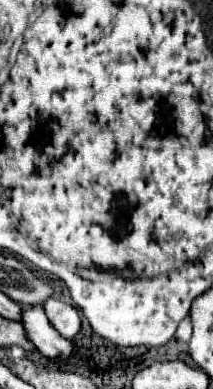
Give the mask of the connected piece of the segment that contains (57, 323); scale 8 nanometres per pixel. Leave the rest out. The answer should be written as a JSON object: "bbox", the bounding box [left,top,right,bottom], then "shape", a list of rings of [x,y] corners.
{"bbox":[44,297,80,339],"shape":[[[52,297],[44,303],[44,311],[46,311],[50,323],[56,327],[56,331],[62,337],[72,339],[72,337],[78,335],[78,331],[80,331],[80,313],[76,311],[76,307]]]}

